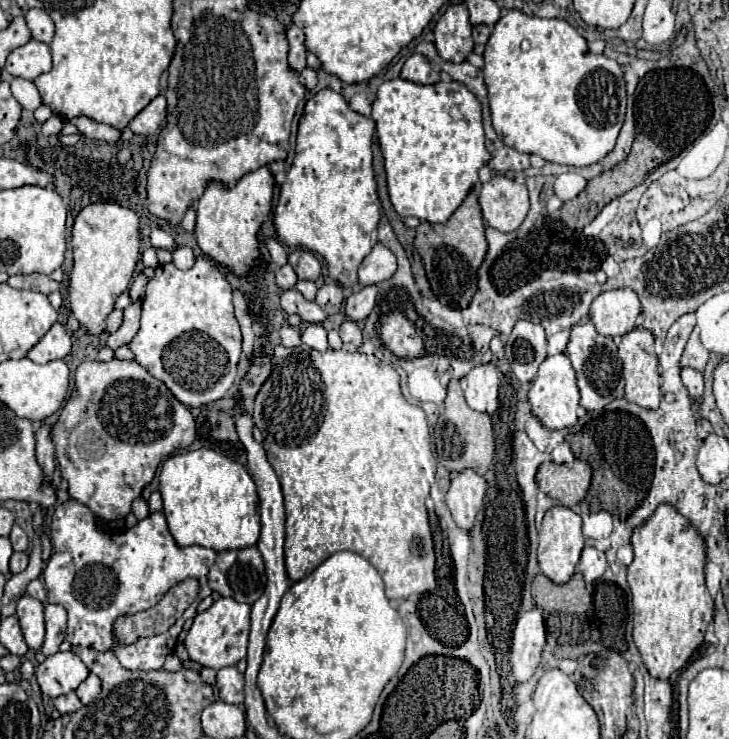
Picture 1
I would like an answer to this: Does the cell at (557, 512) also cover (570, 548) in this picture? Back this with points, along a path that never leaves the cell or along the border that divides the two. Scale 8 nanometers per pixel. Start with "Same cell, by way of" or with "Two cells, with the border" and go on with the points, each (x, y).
Same cell, by way of (561, 532)

